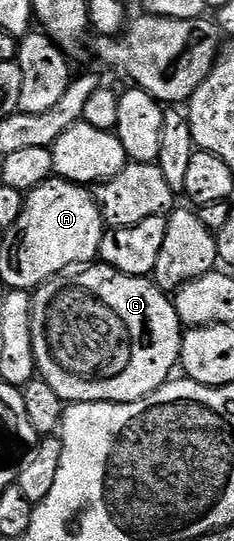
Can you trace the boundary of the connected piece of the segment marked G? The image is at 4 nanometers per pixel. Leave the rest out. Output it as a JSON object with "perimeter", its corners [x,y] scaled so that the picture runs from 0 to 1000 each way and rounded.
{"perimeter":[[[436,482],[359,492],[350,497],[308,499],[299,505],[231,508],[222,516],[150,532],[132,547],[132,621],[141,623],[150,677],[179,701],[209,704],[226,726],[244,726],[244,734],[261,734],[286,749],[308,745],[564,745],[637,734],[637,726],[654,726],[735,699],[731,684],[744,678],[752,684],[769,677],[765,647],[786,610],[782,599],[756,586],[756,571],[735,547],[718,540],[662,529],[641,514],[603,508],[526,508]]]}

